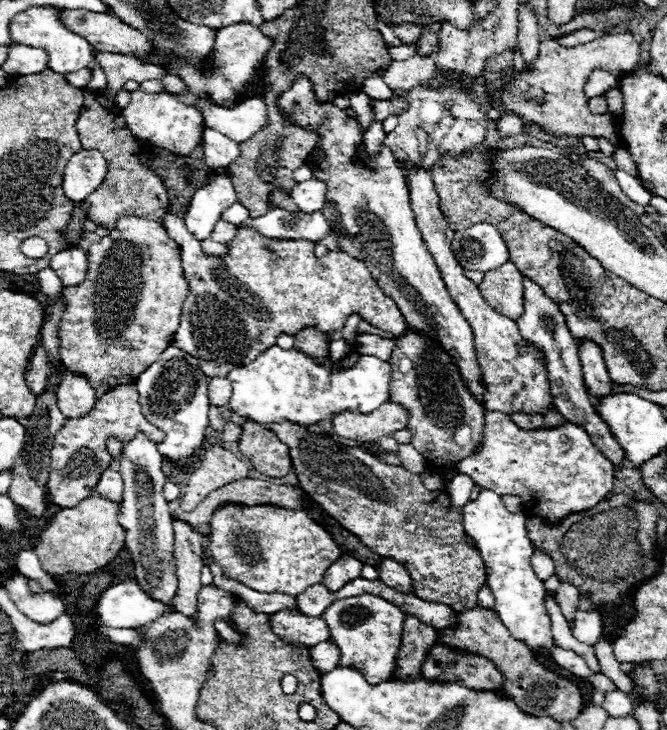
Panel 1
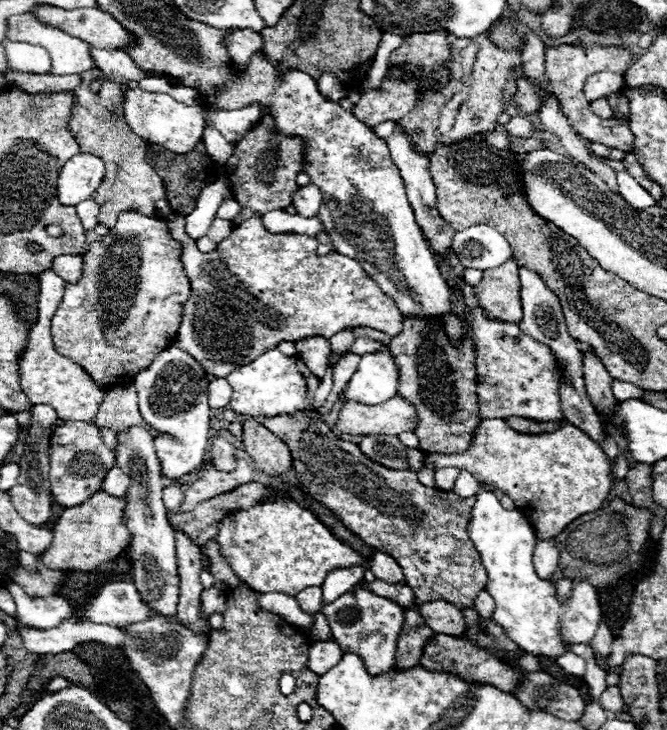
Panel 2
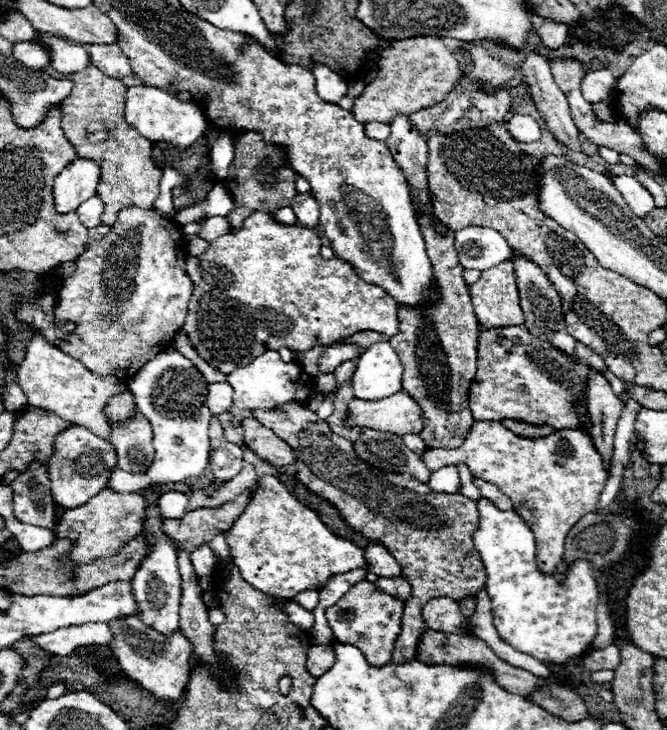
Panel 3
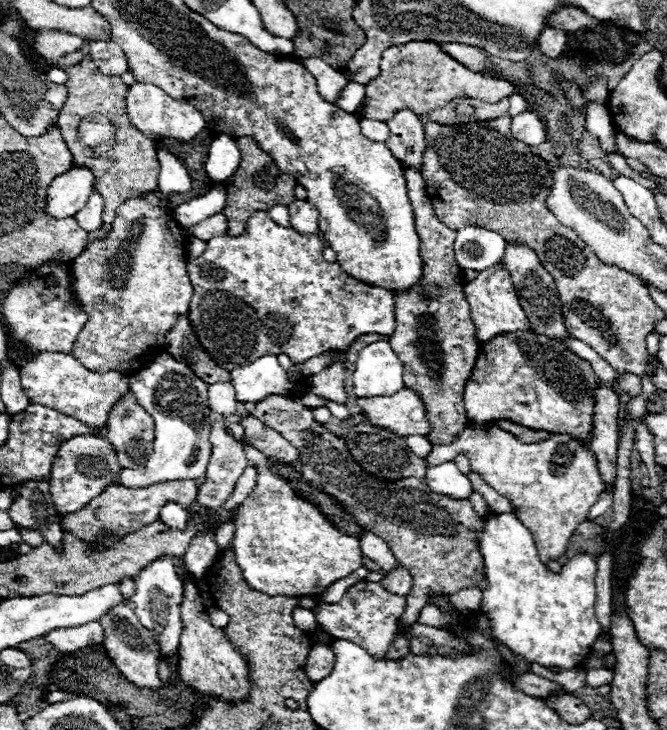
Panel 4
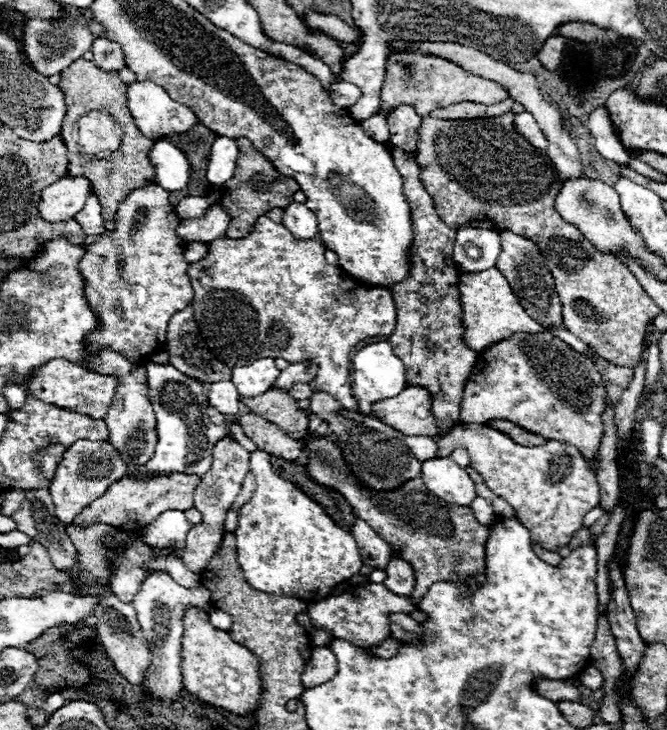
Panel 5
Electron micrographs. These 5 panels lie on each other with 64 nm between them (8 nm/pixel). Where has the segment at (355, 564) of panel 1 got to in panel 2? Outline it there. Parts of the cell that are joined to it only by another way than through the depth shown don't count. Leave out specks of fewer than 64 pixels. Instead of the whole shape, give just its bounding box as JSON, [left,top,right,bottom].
[322,566,364,604]

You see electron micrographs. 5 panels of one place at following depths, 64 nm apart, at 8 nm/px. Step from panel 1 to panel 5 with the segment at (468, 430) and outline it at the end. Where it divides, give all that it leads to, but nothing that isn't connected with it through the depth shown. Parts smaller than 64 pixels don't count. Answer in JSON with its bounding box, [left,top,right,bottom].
[386,144,478,436]

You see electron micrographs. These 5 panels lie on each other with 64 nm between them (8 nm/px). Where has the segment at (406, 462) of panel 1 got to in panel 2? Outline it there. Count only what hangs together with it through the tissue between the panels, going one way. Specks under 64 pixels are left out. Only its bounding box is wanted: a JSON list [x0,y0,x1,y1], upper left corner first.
[406,448,424,472]

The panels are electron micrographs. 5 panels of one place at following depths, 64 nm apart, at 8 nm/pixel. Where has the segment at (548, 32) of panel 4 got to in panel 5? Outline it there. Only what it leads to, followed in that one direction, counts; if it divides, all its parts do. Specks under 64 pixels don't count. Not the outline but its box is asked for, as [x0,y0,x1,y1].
[538,34,566,70]

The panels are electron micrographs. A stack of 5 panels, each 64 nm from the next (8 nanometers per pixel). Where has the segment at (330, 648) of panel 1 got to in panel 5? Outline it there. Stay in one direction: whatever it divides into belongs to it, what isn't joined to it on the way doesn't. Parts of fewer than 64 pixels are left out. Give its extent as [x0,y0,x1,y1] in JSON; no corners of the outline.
[302,646,338,688]

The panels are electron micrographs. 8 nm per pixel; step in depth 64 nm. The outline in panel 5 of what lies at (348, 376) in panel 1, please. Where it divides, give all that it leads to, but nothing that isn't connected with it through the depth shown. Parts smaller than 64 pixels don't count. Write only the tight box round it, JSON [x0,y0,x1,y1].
[232,342,406,412]

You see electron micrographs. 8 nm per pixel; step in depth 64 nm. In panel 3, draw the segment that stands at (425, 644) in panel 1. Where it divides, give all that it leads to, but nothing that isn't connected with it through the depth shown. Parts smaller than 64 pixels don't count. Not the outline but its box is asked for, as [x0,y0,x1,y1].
[252,404,486,664]

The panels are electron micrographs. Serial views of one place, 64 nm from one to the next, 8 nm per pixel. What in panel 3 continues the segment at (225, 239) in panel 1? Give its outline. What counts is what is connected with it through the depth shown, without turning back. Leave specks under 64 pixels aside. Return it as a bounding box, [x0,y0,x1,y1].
[200,216,232,242]

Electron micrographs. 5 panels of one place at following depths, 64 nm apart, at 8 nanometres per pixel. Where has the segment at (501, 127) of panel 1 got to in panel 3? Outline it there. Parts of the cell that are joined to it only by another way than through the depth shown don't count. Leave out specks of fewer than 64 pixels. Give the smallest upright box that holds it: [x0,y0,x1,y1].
[506,114,542,142]

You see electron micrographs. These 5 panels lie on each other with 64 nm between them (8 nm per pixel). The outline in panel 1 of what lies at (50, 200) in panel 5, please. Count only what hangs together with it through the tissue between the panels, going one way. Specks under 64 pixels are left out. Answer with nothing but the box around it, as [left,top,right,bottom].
[64,150,108,202]

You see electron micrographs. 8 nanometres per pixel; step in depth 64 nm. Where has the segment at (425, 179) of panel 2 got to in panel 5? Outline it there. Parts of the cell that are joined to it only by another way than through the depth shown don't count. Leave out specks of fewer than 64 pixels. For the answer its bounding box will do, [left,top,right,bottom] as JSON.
[388,104,422,158]

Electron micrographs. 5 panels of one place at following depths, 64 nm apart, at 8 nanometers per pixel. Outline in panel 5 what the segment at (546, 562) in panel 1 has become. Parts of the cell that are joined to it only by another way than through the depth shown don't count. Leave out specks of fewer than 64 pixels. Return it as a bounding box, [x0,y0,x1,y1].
[436,424,600,552]

